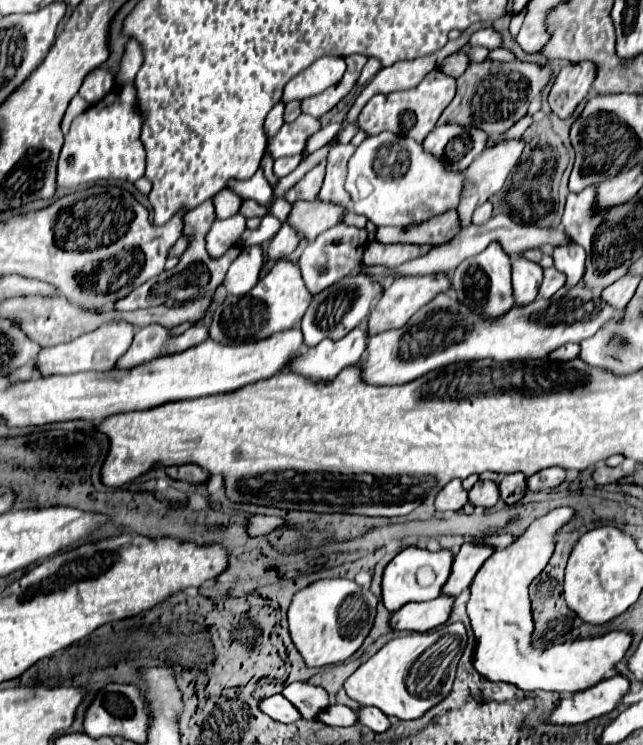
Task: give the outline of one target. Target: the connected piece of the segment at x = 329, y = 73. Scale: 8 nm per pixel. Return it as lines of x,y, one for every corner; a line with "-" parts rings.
323,57
317,59
311,67
301,71
295,79
291,79
285,87
283,99
307,99
325,91
327,87
339,83
345,73
345,61
339,57

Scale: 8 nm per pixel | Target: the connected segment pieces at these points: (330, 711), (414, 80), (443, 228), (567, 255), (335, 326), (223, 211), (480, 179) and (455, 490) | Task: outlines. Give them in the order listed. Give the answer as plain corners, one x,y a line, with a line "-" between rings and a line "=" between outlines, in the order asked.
331,703
331,707
323,709
323,713
317,715
317,721
331,725
331,727
349,727
349,725
357,723
357,715
355,715
355,711
351,711
345,705
=
486,22
479,25
472,24
469,28
461,33
461,36
456,40
449,40
447,47
440,51
425,57
417,57
417,59
409,59
409,61
399,61
399,63
393,63
389,67
383,67
373,79
371,83
361,91
361,95
355,99
353,107
349,109
349,113
345,115
343,123
341,123
341,129
337,135
343,133
343,129
351,123
357,121
357,115
359,111
363,109
363,105
377,93
393,93
393,91
401,91
401,89
411,89
415,85
419,85
419,81
429,73
433,71
435,67
440,67
441,63
451,53
455,53
459,47
463,47
469,40
471,33
475,31
491,27
492,23
=
445,211
443,215
435,215
431,221
421,223
419,227
379,227
377,241
381,243
431,243
441,245
447,243
457,233
457,215
455,211
=
571,241
569,245
555,247
551,251
551,255
555,259
555,267
559,271
563,271
565,277
567,277
565,285
567,287
575,287
585,275
585,259
587,259
587,255
585,255
583,247
579,247
577,243
=
365,271
351,273
351,275
343,277
339,283
327,287
327,291
321,291
319,295
315,295
301,321
305,345
315,347
319,341
323,341
327,337
329,339
345,337
349,331
359,327
359,323
363,319
367,319
373,303
379,299
379,295
383,295
383,287
379,287
379,283
375,283
375,279
371,279
371,275
367,275
=
223,189
223,191
219,191
219,195
213,195
211,201
215,205
217,217
219,219
227,219
227,217
231,217
231,215
239,212
243,199
231,191
231,189
230,191
=
521,139
497,143
497,145
489,147
489,149
485,149
485,151
469,165
469,169
465,171
467,183
463,185
463,195
461,195
461,201
459,201
459,207
457,207
457,213
459,213
459,231
467,229
467,227
471,225
471,215
473,215
473,211
475,211
479,205
483,205
493,193
497,193
497,191
503,187
503,183
505,183
509,171
511,171
513,165
517,163
521,151
523,151
523,141
521,141
=
453,479
439,491
435,497
435,509
437,511
459,511
467,503
467,491
461,485
461,479

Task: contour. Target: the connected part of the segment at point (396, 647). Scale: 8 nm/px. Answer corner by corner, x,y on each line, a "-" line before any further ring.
453,623
449,627
439,627
433,629
429,633
413,633
413,635
403,635
403,637
395,637
389,643
385,643
373,657
369,657
363,665
359,665
359,669
345,681
345,691
351,699
355,699
359,705
373,705
379,707
385,715
393,715
397,719
417,719
421,717
427,709
431,709
433,705
437,705
441,699
437,699
439,695
417,695
417,693
409,693
407,689
407,675
411,665
415,663
415,659
427,649
431,647
439,637
443,637
445,633
455,633
455,639
461,641
459,651
465,647
467,643
467,633
465,633
465,625
463,623

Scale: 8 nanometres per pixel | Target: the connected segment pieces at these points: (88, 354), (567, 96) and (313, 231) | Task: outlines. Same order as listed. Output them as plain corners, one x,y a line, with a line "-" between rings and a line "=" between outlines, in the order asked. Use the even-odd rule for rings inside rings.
111,323
101,325
99,329
85,333
69,343
55,345
41,349
37,357
37,365
41,375
55,375
55,373
81,373
81,371
107,371
117,365
117,361
125,355
125,351
131,347
135,337
135,327
131,323
-
99,351
105,351
101,357
97,357
=
591,61
565,65
557,73
547,97
551,111
559,117
569,117
575,111
575,107
587,97
591,83
595,81
595,75
597,67
=
319,199
299,201
299,203
293,203
285,223
291,225
301,237
307,237
307,241
313,241
317,235
337,225
343,213
345,209
335,203
323,203

